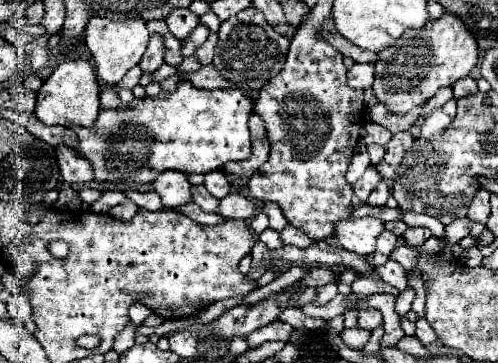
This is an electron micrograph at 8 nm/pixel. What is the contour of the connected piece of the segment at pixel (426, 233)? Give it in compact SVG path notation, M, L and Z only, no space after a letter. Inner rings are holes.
M409 227L405 231L405 235L403 235L403 241L407 245L411 245L411 247L417 247L417 245L423 245L431 235L433 233L429 229L425 229L425 227Z

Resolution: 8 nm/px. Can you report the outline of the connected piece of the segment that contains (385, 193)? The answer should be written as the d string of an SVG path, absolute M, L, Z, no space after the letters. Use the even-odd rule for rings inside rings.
M379 181L379 185L371 191L371 195L369 195L367 203L369 203L369 205L373 205L373 207L383 207L389 195L391 195L391 191L389 191L387 183L385 183L385 181Z

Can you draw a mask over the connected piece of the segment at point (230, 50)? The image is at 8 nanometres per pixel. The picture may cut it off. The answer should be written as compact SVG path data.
M249 7L247 11L241 11L231 19L223 21L217 35L219 41L215 47L213 65L217 67L223 79L259 91L271 77L275 77L283 69L289 49L289 39L275 33L275 29L265 21L263 13L257 13L255 7Z

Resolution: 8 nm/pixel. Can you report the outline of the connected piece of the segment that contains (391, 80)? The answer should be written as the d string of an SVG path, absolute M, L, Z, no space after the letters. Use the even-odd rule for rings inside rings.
M449 11L439 19L429 19L421 29L405 31L395 45L377 53L373 91L379 103L395 113L407 113L429 101L441 87L449 87L469 75L477 65L479 47L465 21Z

